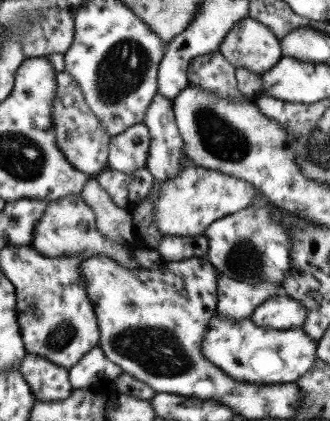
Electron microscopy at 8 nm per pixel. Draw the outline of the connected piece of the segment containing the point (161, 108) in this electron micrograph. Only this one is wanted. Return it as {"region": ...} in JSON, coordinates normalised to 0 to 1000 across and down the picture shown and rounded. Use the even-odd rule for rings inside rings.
{"region":[[[473,221],[448,249],[433,292],[448,304],[458,325],[442,401],[461,411],[473,449],[485,456],[485,439],[527,425],[527,420],[539,420],[561,399],[558,385],[552,385],[558,337],[533,297],[521,238]]]}

